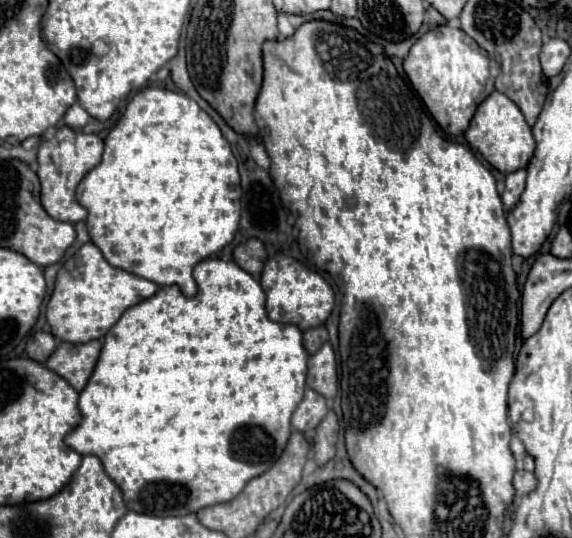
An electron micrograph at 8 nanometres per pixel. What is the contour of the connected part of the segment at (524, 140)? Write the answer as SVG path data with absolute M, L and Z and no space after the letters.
M497 90L491 92L479 104L477 112L473 114L473 118L469 122L469 128L465 130L465 138L471 144L471 148L477 148L481 152L481 156L503 174L525 168L529 158L533 156L533 150L535 150L531 126L525 122L519 106Z

